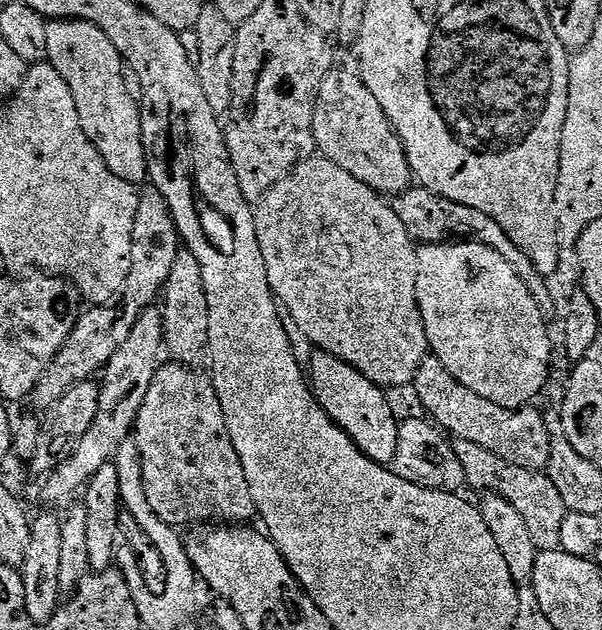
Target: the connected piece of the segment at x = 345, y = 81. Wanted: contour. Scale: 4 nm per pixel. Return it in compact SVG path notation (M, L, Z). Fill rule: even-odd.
M332 69L319 90L313 133L315 146L322 158L332 159L357 181L369 185L384 197L393 197L412 186L413 174L403 142L377 97L363 84L362 78L351 71Z

